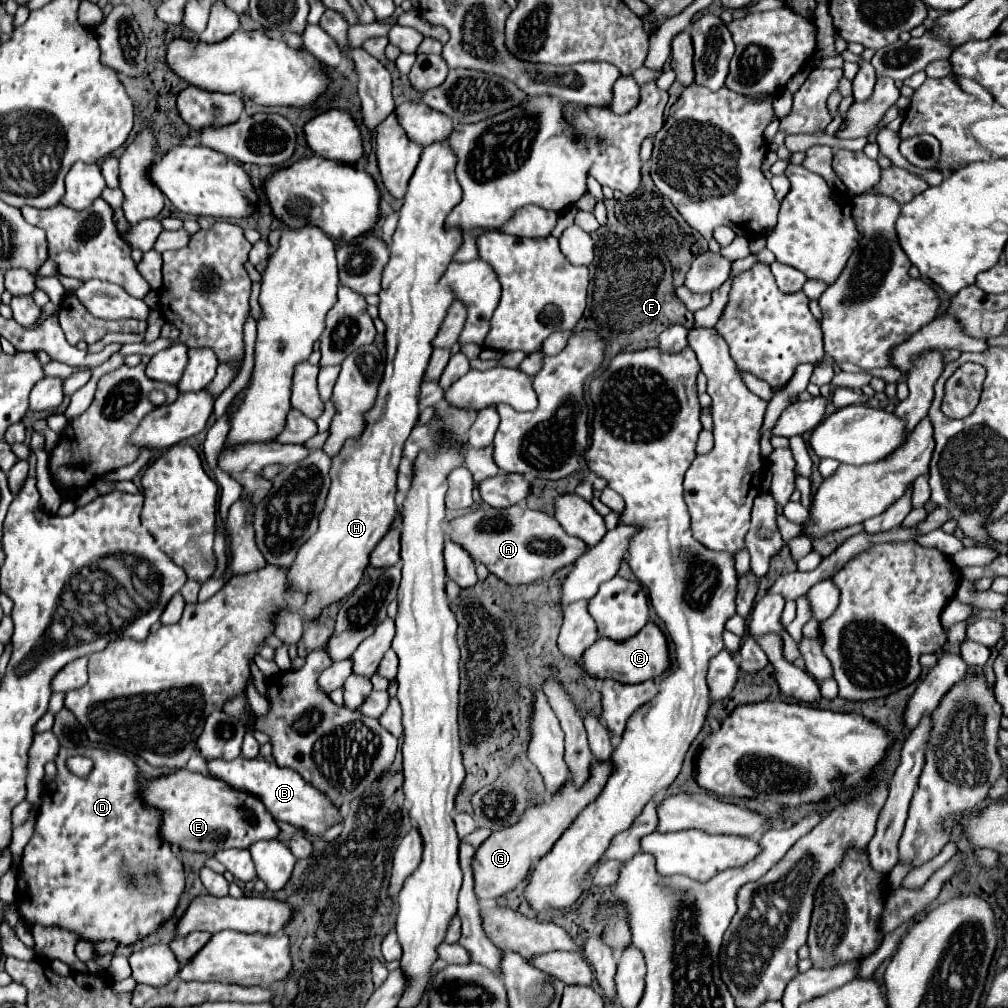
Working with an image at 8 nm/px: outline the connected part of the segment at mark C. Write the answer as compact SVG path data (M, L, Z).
M648 622L636 636L622 640L622 642L598 638L596 644L592 644L592 648L584 652L580 666L592 678L610 678L610 680L624 682L624 684L636 684L636 682L650 680L668 668L668 644L660 628Z

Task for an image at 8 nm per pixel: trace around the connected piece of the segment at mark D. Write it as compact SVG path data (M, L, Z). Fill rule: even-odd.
M60 748L56 768L56 778L44 786L44 800L38 810L34 836L26 844L18 868L18 914L30 926L56 924L78 932L84 940L100 942L114 938L120 944L132 944L154 932L166 918L172 916L184 890L182 864L170 850L170 844L158 838L160 814L142 804L138 794L140 772L130 758L100 748ZM78 754L88 756L94 762L94 768L86 778L74 776L66 766L66 760Z

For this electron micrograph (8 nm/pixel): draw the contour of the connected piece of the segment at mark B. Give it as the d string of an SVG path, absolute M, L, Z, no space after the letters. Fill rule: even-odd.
M238 756L232 762L230 760L228 762L226 760L210 760L208 774L222 778L236 790L244 790L244 792L260 798L274 820L288 822L300 830L306 830L310 836L322 836L326 832L326 828L340 822L340 814L338 814L336 806L324 794L316 792L316 788L310 786L308 782L304 782L302 776L296 774L294 770L278 768L274 762L266 762L262 758L248 760L244 756Z

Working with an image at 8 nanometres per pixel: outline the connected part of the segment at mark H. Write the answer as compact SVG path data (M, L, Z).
M448 140L428 144L424 146L424 156L420 158L420 164L410 178L408 192L404 196L404 204L400 210L400 220L396 226L396 232L392 236L390 246L390 262L384 268L382 274L382 292L380 292L380 320L386 324L386 368L384 368L384 380L380 382L376 404L364 412L364 430L360 436L348 438L340 450L332 458L332 486L324 504L324 512L320 514L320 526L318 532L304 544L304 548L298 550L298 556L292 564L292 570L288 572L288 582L292 590L300 588L312 588L306 604L302 606L300 614L304 620L316 618L320 610L336 600L342 600L344 596L350 596L354 588L360 584L360 578L368 566L368 556L374 550L374 546L386 536L390 530L394 518L396 518L396 468L400 466L402 458L402 446L406 438L410 436L410 430L420 418L418 408L418 394L420 384L424 380L424 372L428 368L428 360L432 354L432 336L440 330L440 324L444 322L444 312L448 312L450 304L454 302L452 288L446 284L440 284L440 276L444 274L444 268L452 262L454 254L462 246L462 232L460 228L446 228L446 216L448 212L460 204L462 188L454 176L456 168L456 154L448 148Z

